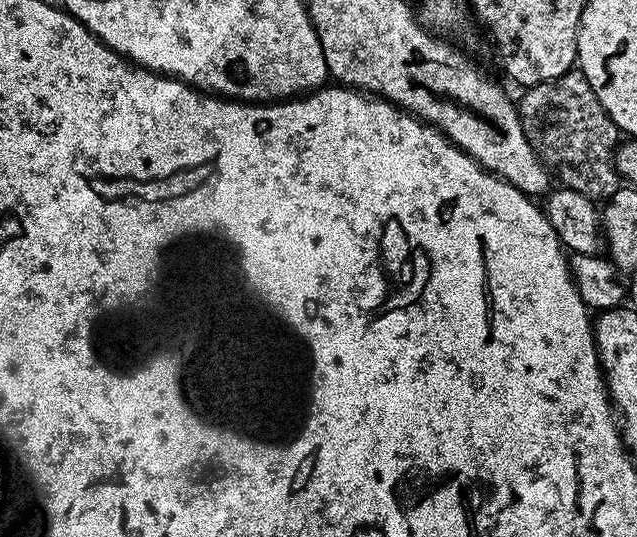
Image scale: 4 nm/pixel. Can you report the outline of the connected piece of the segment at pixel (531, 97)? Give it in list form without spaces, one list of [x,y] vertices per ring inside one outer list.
[[[574,68],[561,78],[532,84],[524,92],[527,93],[523,97],[518,97],[517,107],[525,138],[551,169],[554,179],[596,204],[610,200],[621,186],[614,162],[621,133],[601,106],[584,72]]]

